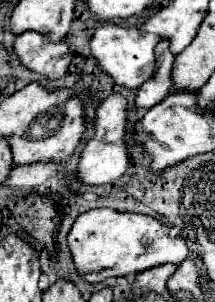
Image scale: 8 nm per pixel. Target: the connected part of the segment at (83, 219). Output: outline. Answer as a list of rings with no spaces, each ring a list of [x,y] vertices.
[[[95,208],[85,214],[79,214],[73,228],[67,234],[67,246],[71,250],[73,264],[77,268],[77,274],[85,278],[85,282],[95,284],[103,282],[105,278],[111,276],[127,276],[127,274],[137,274],[139,270],[147,270],[151,266],[159,264],[179,264],[183,258],[187,258],[187,242],[183,238],[169,238],[169,226],[163,224],[161,220],[155,220],[151,216],[143,214],[131,214],[131,212],[117,212],[113,208]]]

